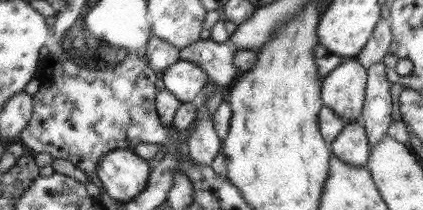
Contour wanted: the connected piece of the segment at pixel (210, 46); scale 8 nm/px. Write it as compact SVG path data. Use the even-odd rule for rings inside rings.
M229 38L225 42L201 39L180 50L180 59L202 67L210 80L221 88L233 85L241 75L234 63L234 46Z

